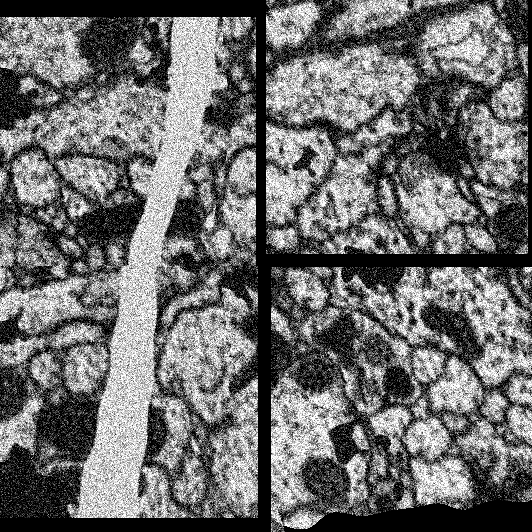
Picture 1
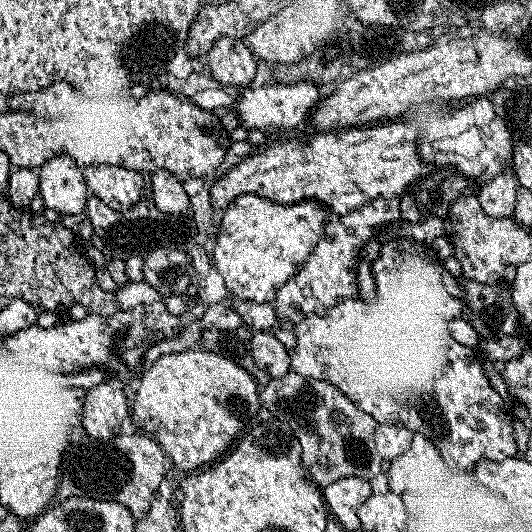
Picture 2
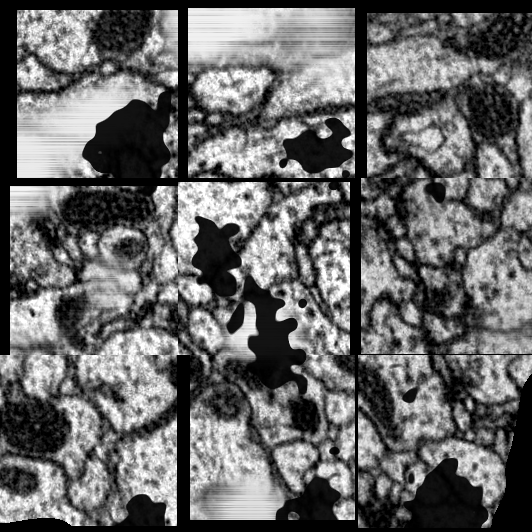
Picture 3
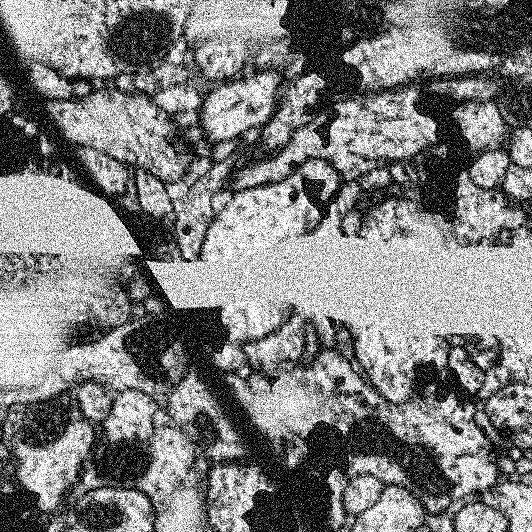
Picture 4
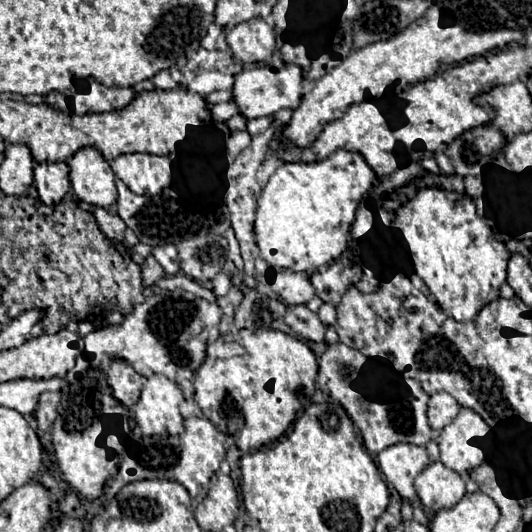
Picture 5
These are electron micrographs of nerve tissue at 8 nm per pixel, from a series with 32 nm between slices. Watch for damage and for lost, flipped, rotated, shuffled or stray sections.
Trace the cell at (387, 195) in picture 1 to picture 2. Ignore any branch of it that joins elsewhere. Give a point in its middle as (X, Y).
(367, 290)

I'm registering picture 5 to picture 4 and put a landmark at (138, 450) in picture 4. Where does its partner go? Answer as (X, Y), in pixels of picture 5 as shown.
(169, 444)

